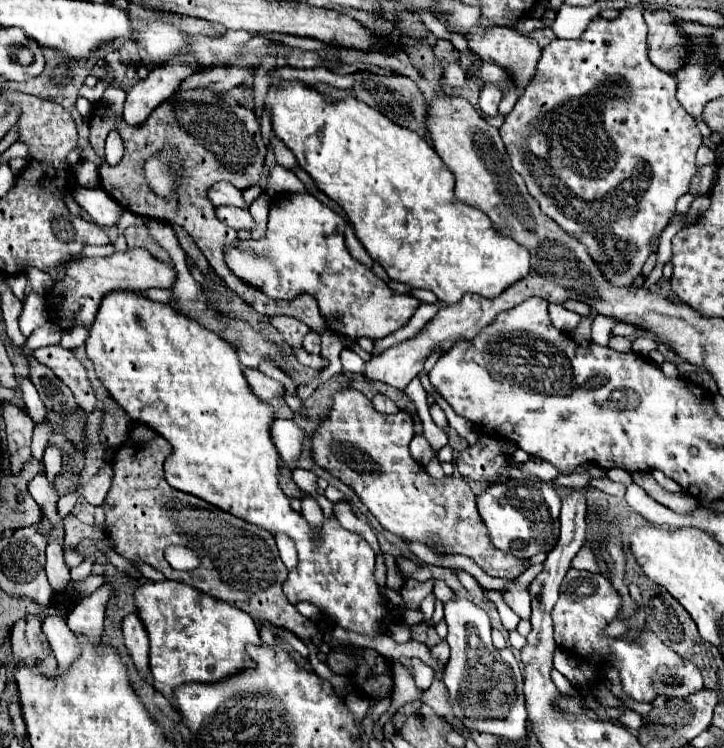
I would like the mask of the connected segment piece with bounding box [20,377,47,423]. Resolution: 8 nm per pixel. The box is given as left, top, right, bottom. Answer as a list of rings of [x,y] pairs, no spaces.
[[[20,379],[20,389],[26,405],[27,414],[35,422],[40,423],[44,420],[47,409],[41,401],[38,391],[30,379]]]

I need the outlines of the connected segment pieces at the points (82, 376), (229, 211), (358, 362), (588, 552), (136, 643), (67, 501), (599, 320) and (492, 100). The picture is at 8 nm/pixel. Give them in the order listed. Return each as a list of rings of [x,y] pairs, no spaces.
[[[48,345],[34,349],[32,355],[46,367],[50,367],[74,393],[76,403],[84,411],[92,411],[96,407],[96,397],[92,393],[90,381],[86,377],[86,369],[82,363],[72,355],[70,349],[64,349],[62,345]]]
[[[218,207],[216,209],[216,217],[226,223],[228,227],[240,231],[240,229],[246,229],[246,231],[252,231],[256,221],[252,219],[250,211],[248,209],[240,209],[240,207]]]
[[[344,349],[340,353],[340,361],[342,361],[342,371],[344,373],[352,373],[352,375],[364,375],[364,365],[366,361],[362,357],[358,357],[352,349]]]
[[[588,539],[586,543],[584,543],[584,547],[582,547],[582,551],[574,557],[574,561],[572,561],[572,567],[576,567],[576,569],[588,569],[588,571],[592,573],[598,573],[599,567],[598,563],[596,563],[596,557],[594,557],[594,551],[592,551],[592,543],[590,543],[592,539]]]
[[[128,613],[122,619],[122,631],[124,631],[126,647],[136,663],[136,667],[146,677],[148,675],[148,633],[146,633],[144,623],[140,621],[138,613]]]
[[[72,492],[61,497],[61,503],[58,503],[58,513],[62,518],[70,513],[76,503],[77,496],[77,492]]]
[[[596,315],[594,323],[592,323],[592,341],[606,347],[608,339],[610,339],[610,331],[614,325],[618,325],[620,321],[614,317],[606,317],[606,315]]]
[[[486,83],[480,91],[480,109],[482,109],[482,113],[488,115],[488,117],[496,117],[500,99],[502,99],[502,91],[498,87]]]

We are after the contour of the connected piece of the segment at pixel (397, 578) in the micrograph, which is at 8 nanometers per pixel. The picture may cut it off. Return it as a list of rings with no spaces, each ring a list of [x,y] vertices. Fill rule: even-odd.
[[[384,553],[384,565],[386,565],[386,585],[392,589],[400,589],[404,585],[404,579],[398,573],[396,559],[390,553]]]

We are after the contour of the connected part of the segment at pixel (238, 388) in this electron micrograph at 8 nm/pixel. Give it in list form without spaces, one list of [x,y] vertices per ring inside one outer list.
[[[118,291],[102,299],[90,337],[86,339],[86,353],[112,399],[134,421],[148,425],[172,445],[172,453],[164,461],[164,477],[174,489],[202,497],[214,507],[254,523],[272,535],[286,533],[296,543],[298,565],[288,573],[288,579],[282,585],[284,595],[292,605],[308,601],[326,613],[336,627],[368,637],[380,637],[386,635],[386,629],[392,629],[400,611],[386,601],[374,579],[376,555],[370,545],[360,535],[342,529],[334,515],[326,517],[320,529],[314,529],[302,513],[290,507],[290,497],[280,487],[282,461],[270,435],[270,425],[276,419],[274,407],[264,403],[250,389],[238,355],[226,341],[214,337],[208,329],[202,329],[202,325],[178,317],[170,305],[148,301],[132,291]]]

